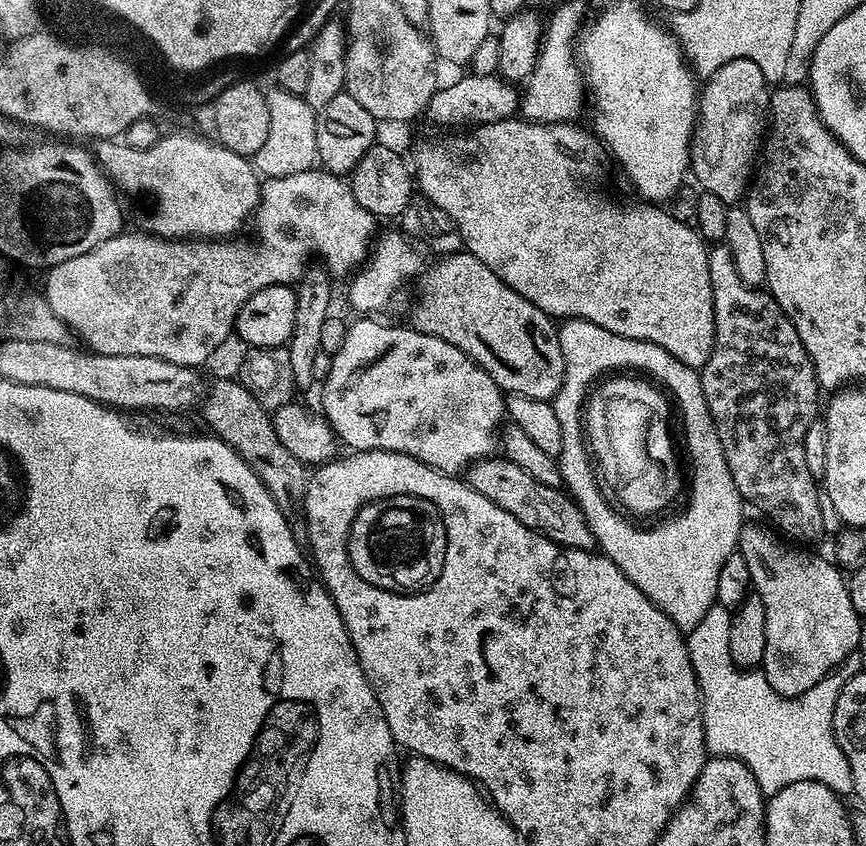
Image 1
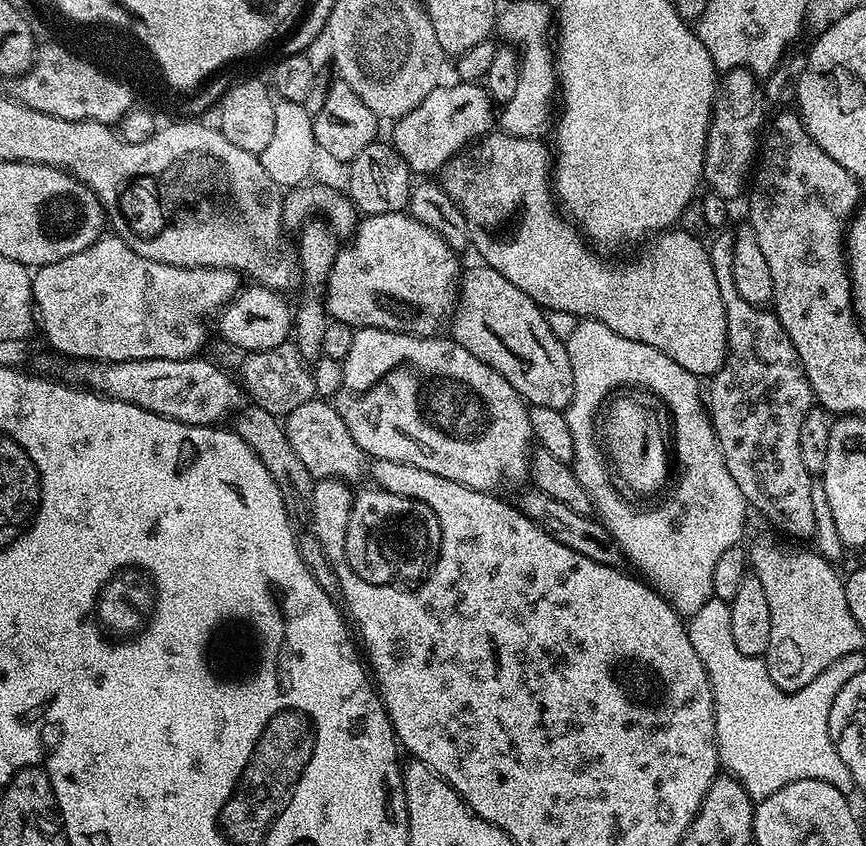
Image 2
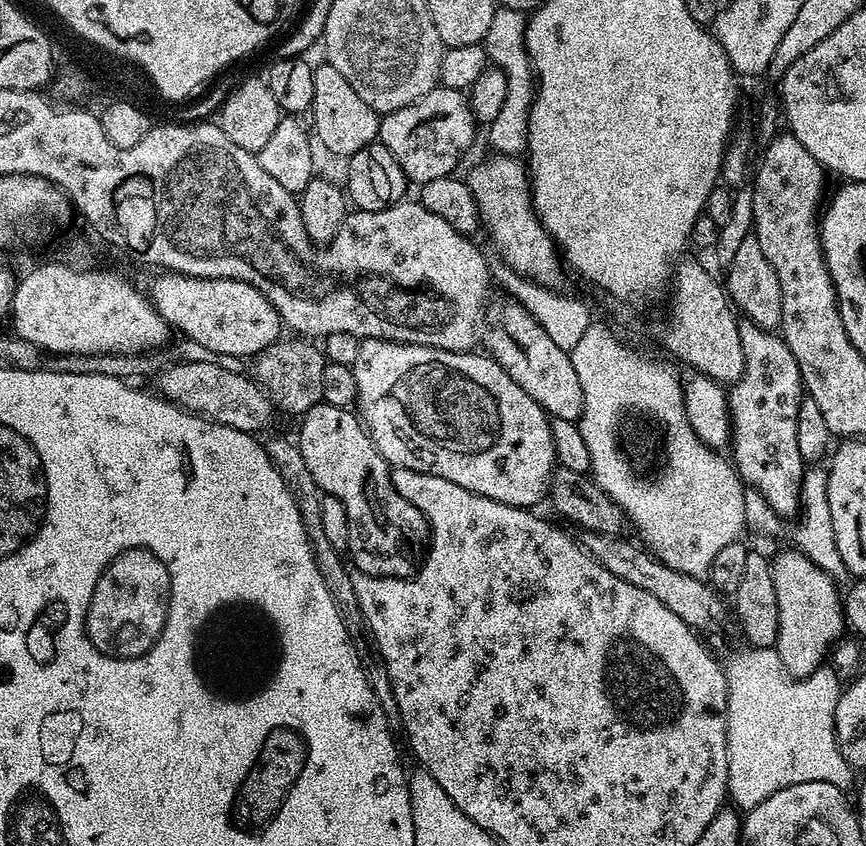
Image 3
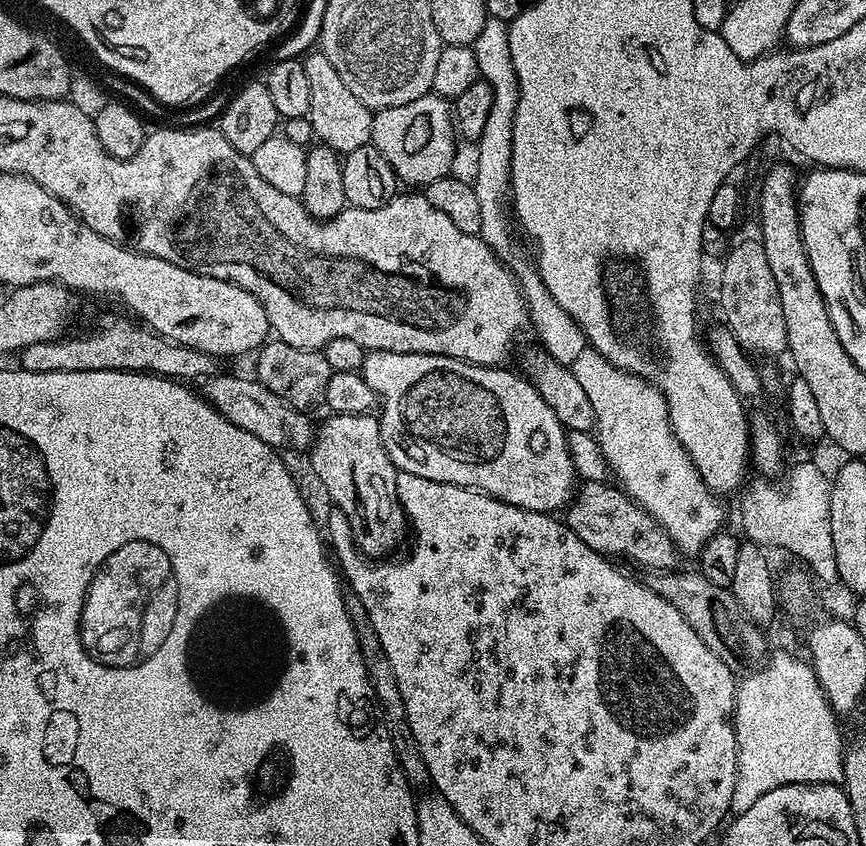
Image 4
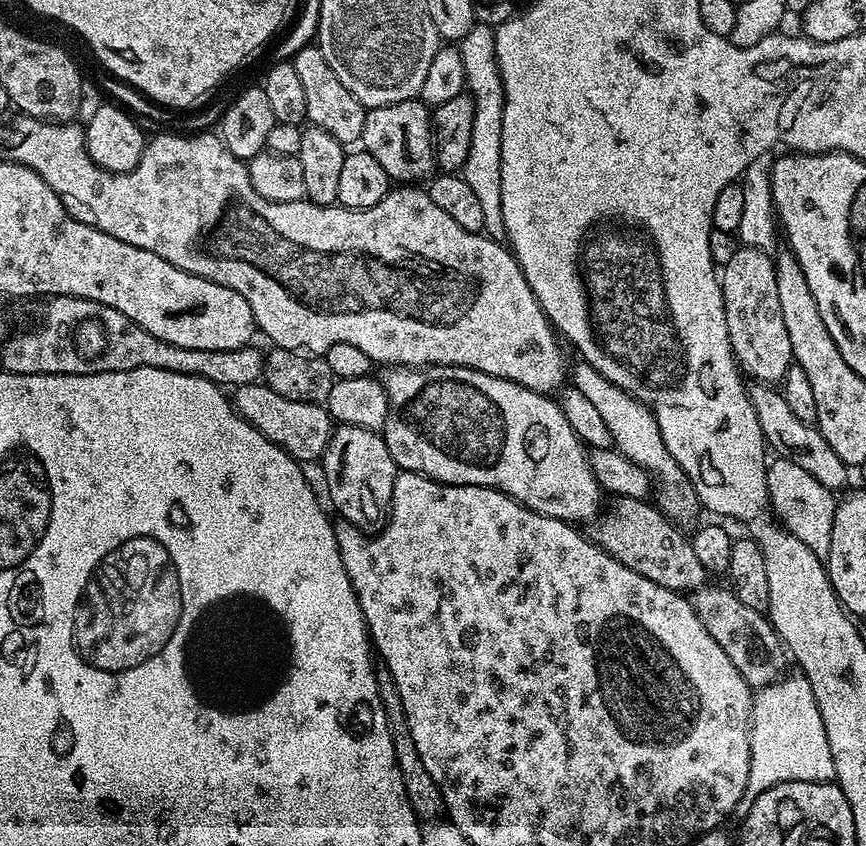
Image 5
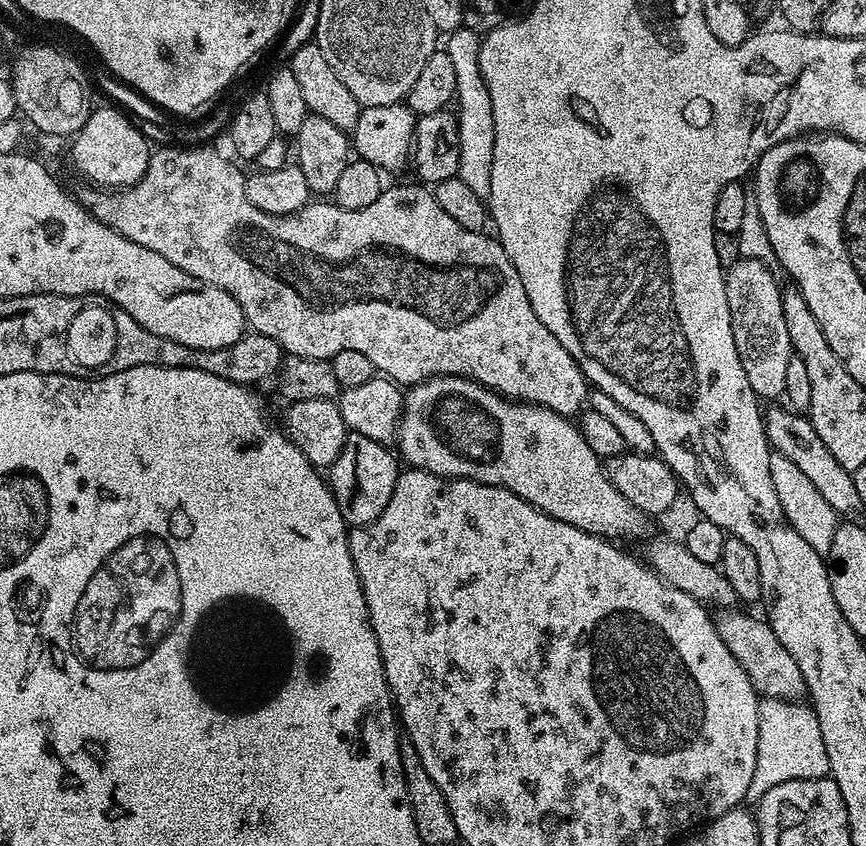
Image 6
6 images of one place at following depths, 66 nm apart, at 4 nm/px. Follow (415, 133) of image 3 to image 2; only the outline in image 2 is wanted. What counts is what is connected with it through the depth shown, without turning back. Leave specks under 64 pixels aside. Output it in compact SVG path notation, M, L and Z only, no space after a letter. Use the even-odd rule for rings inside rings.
M451 83L430 90L428 97L418 106L414 106L410 114L391 125L390 143L413 173L439 173L449 160L459 156L473 141L493 131L497 123L498 112L494 101L483 86L479 83Z

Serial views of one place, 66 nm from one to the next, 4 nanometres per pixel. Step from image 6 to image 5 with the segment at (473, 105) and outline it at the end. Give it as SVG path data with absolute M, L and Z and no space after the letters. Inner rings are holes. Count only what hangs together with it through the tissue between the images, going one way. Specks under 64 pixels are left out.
M477 22L458 42L462 54L462 67L466 69L466 88L472 97L474 106L474 130L470 134L470 152L464 163L462 175L466 182L470 182L470 190L478 197L482 205L482 218L484 219L484 232L491 239L503 241L505 239L504 223L502 222L502 170L500 169L500 151L502 150L502 110L504 109L504 87L500 71L496 65L494 54L495 31L489 25Z

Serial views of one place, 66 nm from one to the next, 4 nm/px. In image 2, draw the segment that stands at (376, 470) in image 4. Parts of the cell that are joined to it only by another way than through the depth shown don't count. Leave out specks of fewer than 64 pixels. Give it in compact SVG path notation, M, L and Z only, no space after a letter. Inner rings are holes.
M314 398L310 402L302 402L288 416L283 417L284 433L294 446L294 454L302 458L306 470L316 480L339 478L345 482L353 482L364 472L366 457L364 451L350 438L350 430L342 422L338 410L327 399ZM379 486L357 491L352 498L352 513L346 526L346 546L344 561L349 564L354 574L371 584L403 585L405 582L423 581L429 571L428 564L437 563L442 552L444 539L440 533L440 523L435 508L426 506L417 500L411 501L407 496L390 494Z

